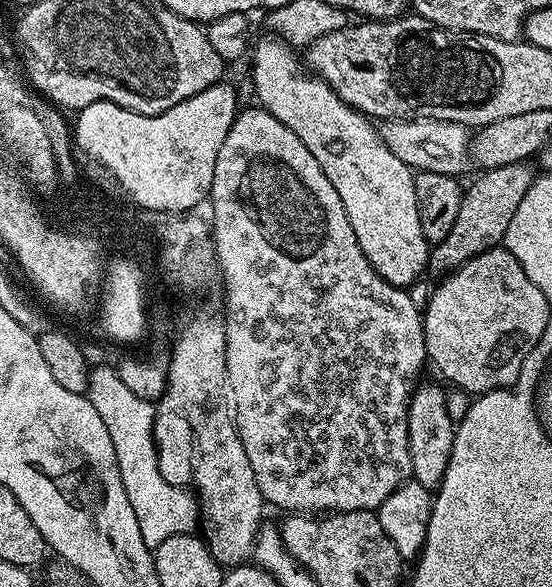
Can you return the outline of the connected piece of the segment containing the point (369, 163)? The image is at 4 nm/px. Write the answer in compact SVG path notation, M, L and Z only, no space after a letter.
M274 41L259 42L256 46L254 43L249 54L251 82L259 97L258 105L281 120L281 124L285 124L285 128L293 131L297 140L301 140L301 144L313 152L313 160L321 164L321 172L329 176L329 184L337 188L337 196L341 196L341 204L345 204L345 216L349 216L349 224L353 224L353 236L357 236L357 244L361 244L365 260L373 264L385 281L394 286L411 288L429 266L429 244L421 232L421 220L417 217L415 174L410 166L397 160L397 156L389 150L387 141L372 119L341 100L324 78L308 69L304 59L294 54L296 51L286 41Z

